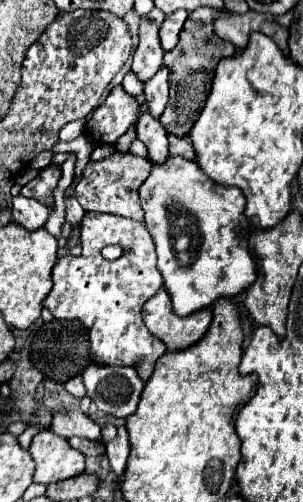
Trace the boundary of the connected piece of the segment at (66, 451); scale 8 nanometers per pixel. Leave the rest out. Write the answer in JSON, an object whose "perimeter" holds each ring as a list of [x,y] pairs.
{"perimeter":[[[50,429],[34,435],[30,455],[36,461],[34,481],[42,485],[70,479],[84,471],[84,455],[68,443],[68,437],[60,437]]]}

